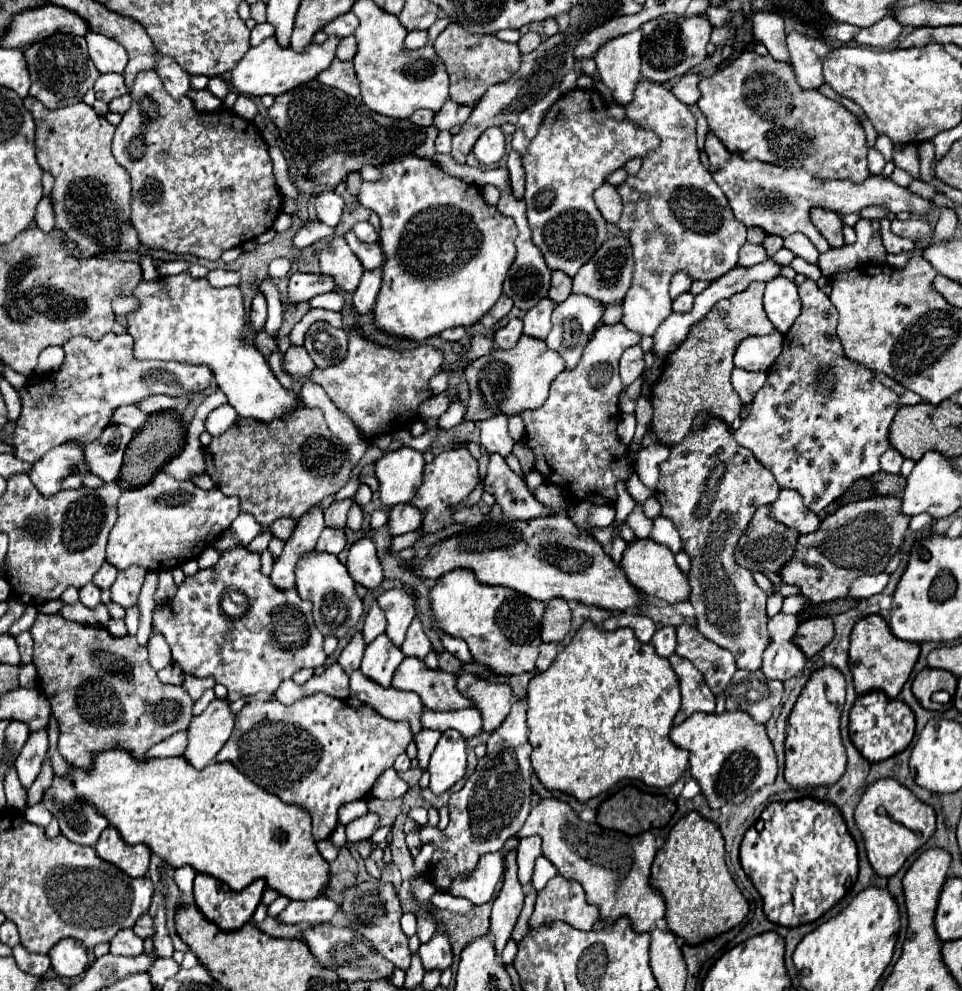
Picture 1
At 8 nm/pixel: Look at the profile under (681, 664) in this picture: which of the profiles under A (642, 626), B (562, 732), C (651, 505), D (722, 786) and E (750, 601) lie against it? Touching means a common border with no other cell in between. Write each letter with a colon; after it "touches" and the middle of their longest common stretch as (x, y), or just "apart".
A: apart
B: touches (679, 689)
C: apart
D: touches (692, 715)
E: apart

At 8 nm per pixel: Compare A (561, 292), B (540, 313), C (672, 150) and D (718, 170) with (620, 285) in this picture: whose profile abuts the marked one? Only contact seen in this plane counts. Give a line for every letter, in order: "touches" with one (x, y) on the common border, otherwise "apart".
A: touches (572, 285)
B: apart
C: touches (633, 263)
D: apart

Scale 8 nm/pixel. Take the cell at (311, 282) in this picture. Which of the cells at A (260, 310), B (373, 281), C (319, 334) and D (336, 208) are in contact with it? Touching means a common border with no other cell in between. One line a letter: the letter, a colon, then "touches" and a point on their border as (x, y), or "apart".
A: apart
B: apart
C: apart
D: apart

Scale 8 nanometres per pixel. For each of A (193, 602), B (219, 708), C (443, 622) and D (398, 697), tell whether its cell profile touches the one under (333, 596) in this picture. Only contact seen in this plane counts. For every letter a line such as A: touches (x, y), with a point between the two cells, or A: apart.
A: touches (310, 611)
B: apart
C: apart
D: apart

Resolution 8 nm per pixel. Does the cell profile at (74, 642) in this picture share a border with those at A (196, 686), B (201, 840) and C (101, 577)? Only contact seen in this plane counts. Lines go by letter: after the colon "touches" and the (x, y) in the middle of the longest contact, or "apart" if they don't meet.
A: touches (188, 692)
B: touches (104, 751)
C: apart

